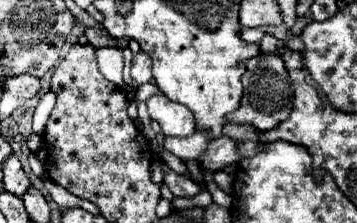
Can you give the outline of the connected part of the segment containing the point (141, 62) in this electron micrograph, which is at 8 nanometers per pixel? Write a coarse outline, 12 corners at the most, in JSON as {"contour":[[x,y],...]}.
{"contour":[[134,54],[130,74],[138,86],[152,80],[152,60]]}

